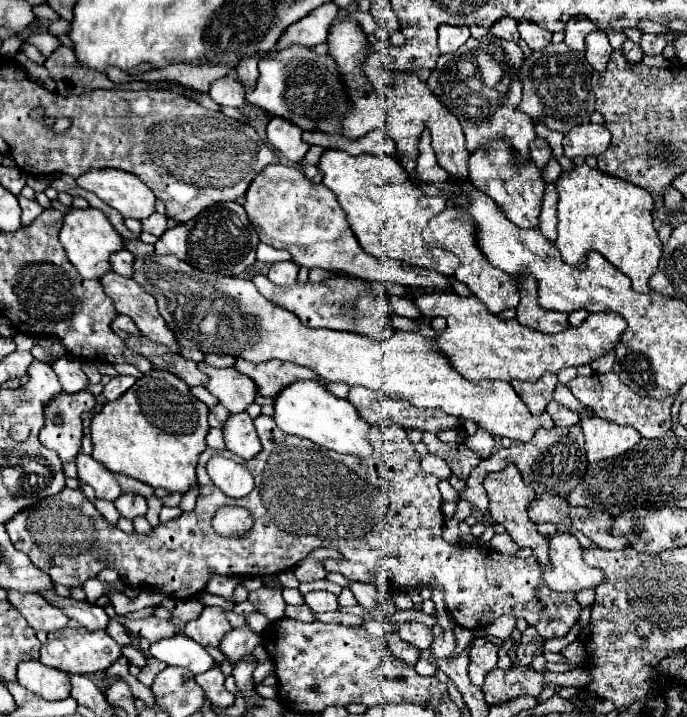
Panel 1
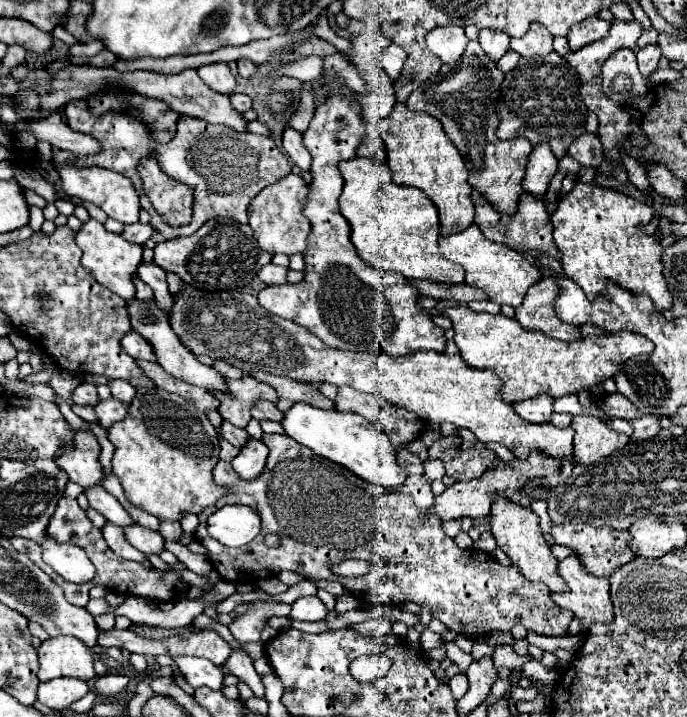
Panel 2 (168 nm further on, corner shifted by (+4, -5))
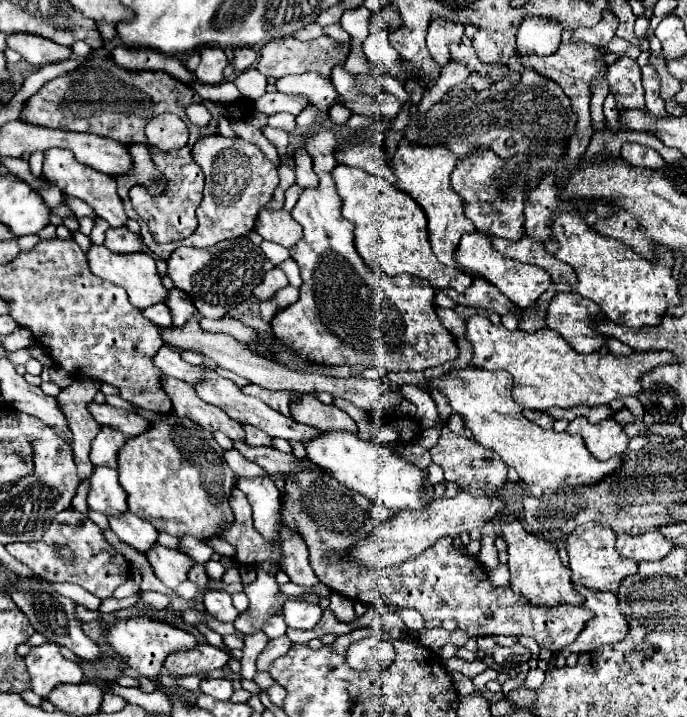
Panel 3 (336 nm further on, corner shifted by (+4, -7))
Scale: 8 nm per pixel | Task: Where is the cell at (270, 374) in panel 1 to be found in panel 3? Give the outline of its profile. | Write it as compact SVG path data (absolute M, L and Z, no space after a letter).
M300 394L296 404L292 404L292 418L300 424L308 424L320 430L352 430L356 432L356 424L352 418L332 404L322 404L312 394Z

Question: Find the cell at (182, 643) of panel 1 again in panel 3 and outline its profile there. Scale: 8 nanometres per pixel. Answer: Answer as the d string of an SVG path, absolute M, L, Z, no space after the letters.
M206 678L200 682L200 690L204 694L210 694L214 696L216 700L230 700L234 688L228 680L214 680L214 678Z

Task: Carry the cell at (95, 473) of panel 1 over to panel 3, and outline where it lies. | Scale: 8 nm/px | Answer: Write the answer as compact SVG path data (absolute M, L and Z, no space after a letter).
M124 512L120 516L108 516L108 522L122 542L140 552L146 552L152 544L156 544L156 528L146 520L132 516L130 512Z

